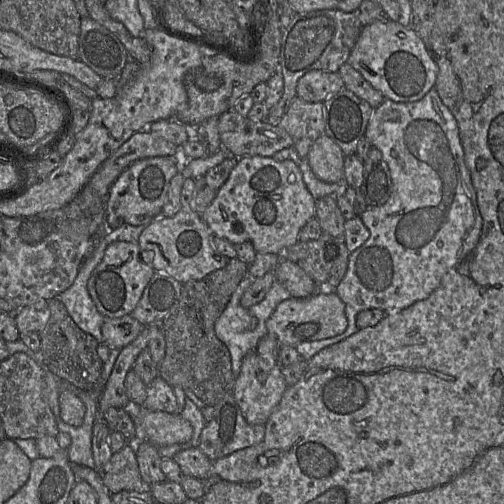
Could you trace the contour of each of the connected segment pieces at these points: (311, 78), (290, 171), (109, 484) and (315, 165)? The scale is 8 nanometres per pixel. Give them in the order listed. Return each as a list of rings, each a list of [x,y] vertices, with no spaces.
[[[312,70],[297,83],[297,97],[306,102],[324,102],[345,87],[338,72]]]
[[[250,156],[237,159],[202,219],[212,235],[232,244],[249,242],[256,253],[281,254],[298,242],[301,229],[315,218],[315,209],[316,200],[307,189],[296,162]]]
[[[134,444],[112,454],[102,472],[102,482],[111,494],[147,488],[139,472]]]
[[[325,134],[312,144],[307,156],[313,174],[328,183],[344,181],[344,159],[341,148]]]

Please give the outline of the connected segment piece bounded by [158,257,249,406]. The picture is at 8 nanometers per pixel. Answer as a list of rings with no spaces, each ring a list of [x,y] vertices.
[[[236,258],[200,280],[182,284],[180,299],[160,323],[165,338],[165,356],[158,374],[172,387],[189,389],[207,406],[216,405],[232,393],[235,377],[226,345],[215,335],[214,325],[240,281],[248,276],[248,264]]]

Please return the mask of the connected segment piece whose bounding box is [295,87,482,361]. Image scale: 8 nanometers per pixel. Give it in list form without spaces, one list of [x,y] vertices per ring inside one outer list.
[[[435,87],[416,102],[385,99],[373,109],[364,137],[371,146],[381,151],[390,170],[392,193],[382,206],[368,208],[359,215],[370,235],[362,246],[350,253],[345,276],[335,289],[345,304],[348,321],[346,330],[331,338],[297,344],[295,347],[305,361],[309,361],[320,350],[356,333],[359,330],[356,319],[361,311],[371,308],[385,312],[400,311],[428,298],[444,276],[472,253],[481,236],[482,217],[465,164],[458,124],[449,108],[441,101]]]

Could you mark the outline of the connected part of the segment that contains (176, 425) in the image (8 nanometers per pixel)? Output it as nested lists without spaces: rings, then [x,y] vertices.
[[[130,400],[125,410],[137,427],[137,441],[148,441],[162,447],[182,444],[192,437],[192,426],[181,416],[181,412],[150,411]]]

